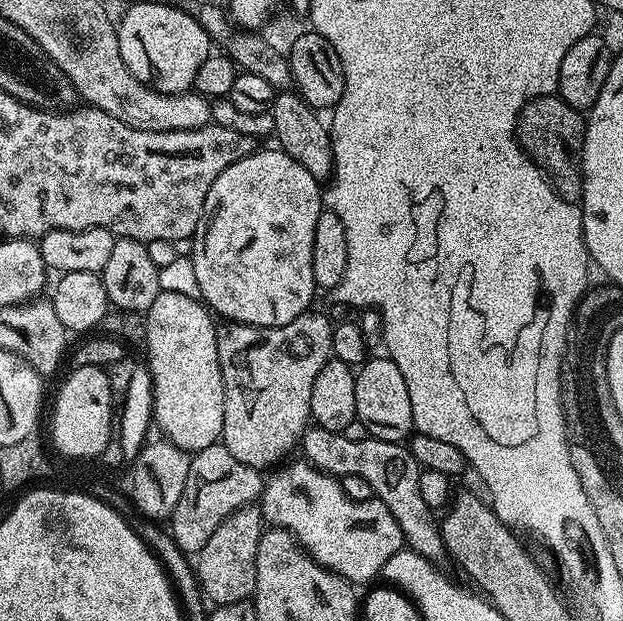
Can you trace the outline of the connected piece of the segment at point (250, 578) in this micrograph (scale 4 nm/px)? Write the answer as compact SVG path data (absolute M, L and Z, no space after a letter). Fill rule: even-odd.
M262 506L237 509L213 529L213 537L205 541L193 559L195 576L204 596L212 604L241 603L255 594L257 577L257 545L265 530Z

